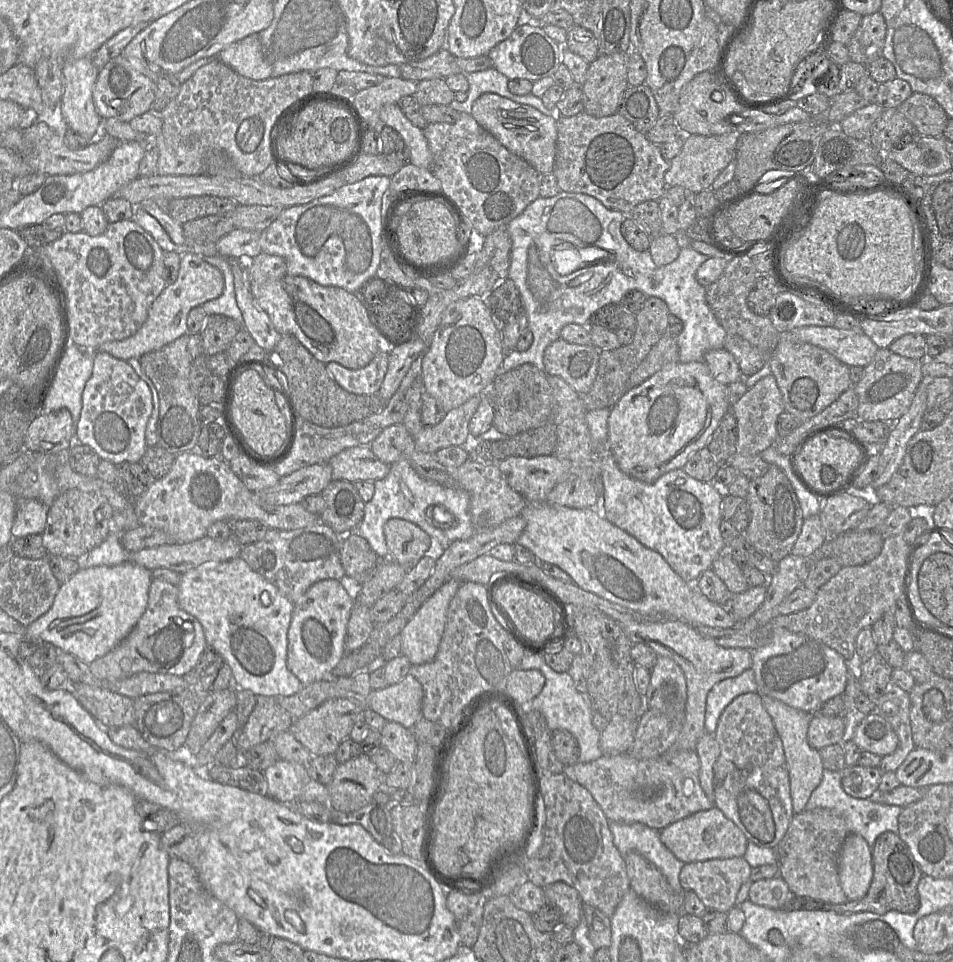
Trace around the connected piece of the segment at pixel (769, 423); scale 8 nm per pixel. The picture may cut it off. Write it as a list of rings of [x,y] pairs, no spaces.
[[[770,374],[760,379],[753,387],[731,406],[737,420],[737,453],[742,455],[759,455],[778,439],[777,419],[784,411],[781,392],[776,378]]]

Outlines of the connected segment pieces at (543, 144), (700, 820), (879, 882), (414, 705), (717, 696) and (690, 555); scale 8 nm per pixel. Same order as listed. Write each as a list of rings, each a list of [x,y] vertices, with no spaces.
[[[484,93],[473,103],[471,116],[511,153],[524,159],[541,174],[553,172],[556,143],[556,120],[538,109],[514,102],[495,93]]]
[[[715,806],[670,824],[659,835],[662,843],[683,863],[743,857],[748,844],[737,825]]]
[[[884,832],[871,847],[873,877],[867,894],[860,900],[847,900],[842,904],[823,905],[823,910],[840,914],[872,912],[885,914],[898,911],[916,913],[920,906],[917,886],[923,873],[905,842],[895,832]]]
[[[410,673],[400,682],[388,685],[380,690],[372,690],[367,697],[367,709],[381,715],[386,721],[397,722],[406,728],[413,729],[422,716],[423,687]]]
[[[752,668],[743,671],[736,677],[724,679],[715,684],[706,698],[705,729],[714,734],[723,710],[736,697],[745,693],[756,693],[757,685]]]
[[[609,449],[600,457],[600,468],[606,520],[633,536],[646,548],[660,553],[672,570],[687,583],[695,583],[704,571],[711,569],[713,561],[725,547],[719,529],[723,519],[720,510],[722,495],[713,482],[698,481],[682,469],[676,469],[647,484],[623,473]]]

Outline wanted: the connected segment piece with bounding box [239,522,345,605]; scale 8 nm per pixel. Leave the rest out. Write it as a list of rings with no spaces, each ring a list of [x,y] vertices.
[[[321,522],[292,531],[268,529],[260,541],[242,546],[239,557],[295,605],[316,582],[341,580],[345,576],[340,560],[342,539]]]

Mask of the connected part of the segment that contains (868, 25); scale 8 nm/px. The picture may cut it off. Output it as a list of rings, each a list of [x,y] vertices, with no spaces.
[[[879,12],[862,17],[861,23],[846,45],[850,60],[869,65],[882,57],[885,44],[886,24]]]

